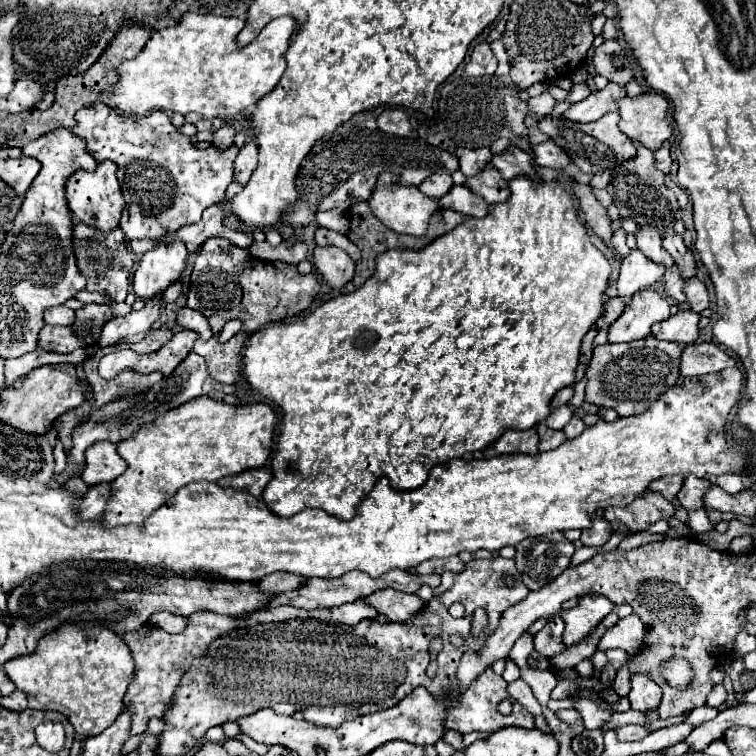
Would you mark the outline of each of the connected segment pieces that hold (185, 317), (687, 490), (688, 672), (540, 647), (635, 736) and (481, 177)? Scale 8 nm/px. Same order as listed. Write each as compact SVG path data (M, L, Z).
M180 308L180 310L178 310L176 324L178 324L180 328L194 330L202 340L210 340L210 338L212 338L212 330L210 330L210 326L208 326L208 320L206 320L198 310Z
M686 476L682 490L678 492L678 502L682 504L682 508L686 510L698 510L702 508L702 494L706 494L706 490L710 488L710 482L704 478L696 478L696 476Z
M670 658L662 664L662 670L660 670L662 680L676 690L686 690L692 684L692 678L694 678L692 674L694 674L692 666L684 658Z
M554 616L536 636L534 636L534 646L536 652L544 658L552 658L558 656L566 650L566 646L562 644L562 632L564 632L564 622L562 618Z
M626 724L626 726L618 726L614 728L614 732L618 734L618 740L628 742L628 740L642 740L648 730L644 726L634 726L634 724Z
M486 166L484 172L468 178L466 186L480 194L490 206L498 204L498 202L506 202L508 196L510 196L510 190L508 190L508 182L502 178L502 174L498 174L498 170L494 166Z

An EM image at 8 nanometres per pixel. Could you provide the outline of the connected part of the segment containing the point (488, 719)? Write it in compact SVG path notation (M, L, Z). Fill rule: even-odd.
M486 668L486 672L482 676L478 676L478 680L474 680L470 684L470 688L466 690L466 694L462 696L462 700L458 702L456 708L452 708L448 712L448 728L460 732L460 734L468 734L468 732L496 732L500 728L508 728L508 726L516 726L516 728L534 728L534 716L524 708L520 706L516 700L510 700L508 692L506 692L506 686L508 682L494 674L490 668ZM502 700L510 700L512 702L512 712L508 716L500 714L498 712L498 704Z

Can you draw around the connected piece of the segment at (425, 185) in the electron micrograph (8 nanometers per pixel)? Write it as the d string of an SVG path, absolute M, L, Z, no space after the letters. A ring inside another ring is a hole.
M436 172L436 174L428 176L418 188L420 188L420 192L424 192L428 198L438 200L438 198L442 198L442 196L446 196L446 194L450 192L450 186L454 186L454 184L452 184L452 176L446 174L446 172Z

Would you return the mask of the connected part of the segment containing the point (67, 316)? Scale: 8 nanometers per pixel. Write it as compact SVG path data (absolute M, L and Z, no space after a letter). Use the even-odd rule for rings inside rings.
M66 306L50 308L44 314L44 322L46 324L54 324L54 326L70 326L74 322L74 318L76 318L76 312L66 308Z

